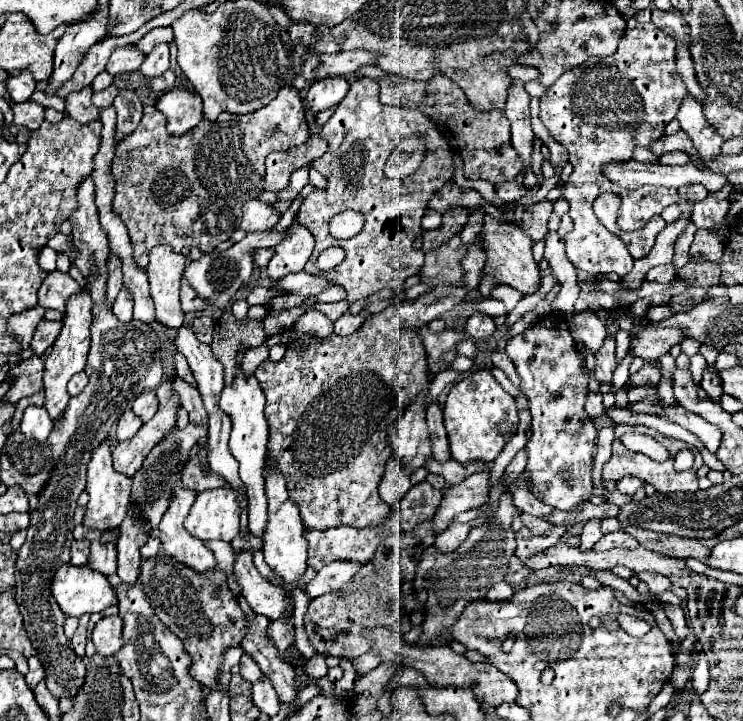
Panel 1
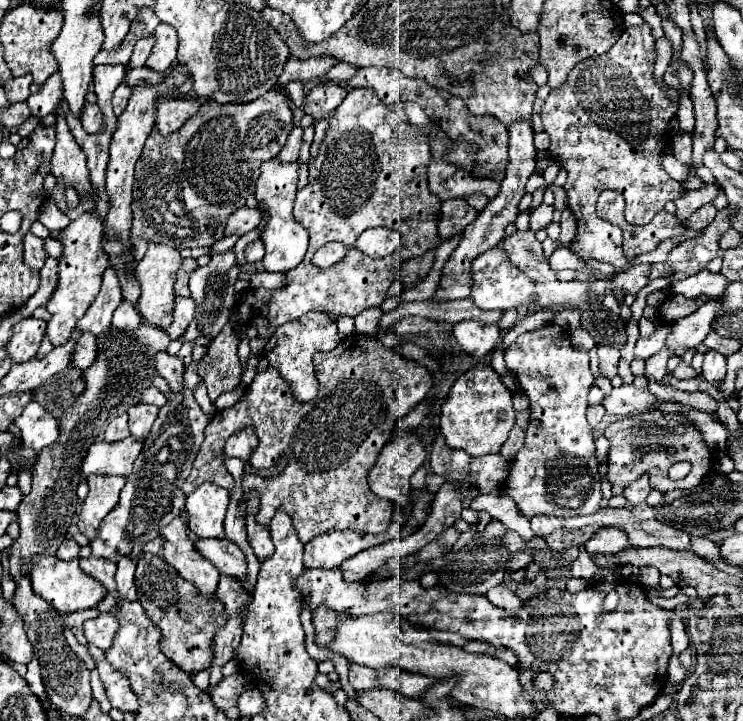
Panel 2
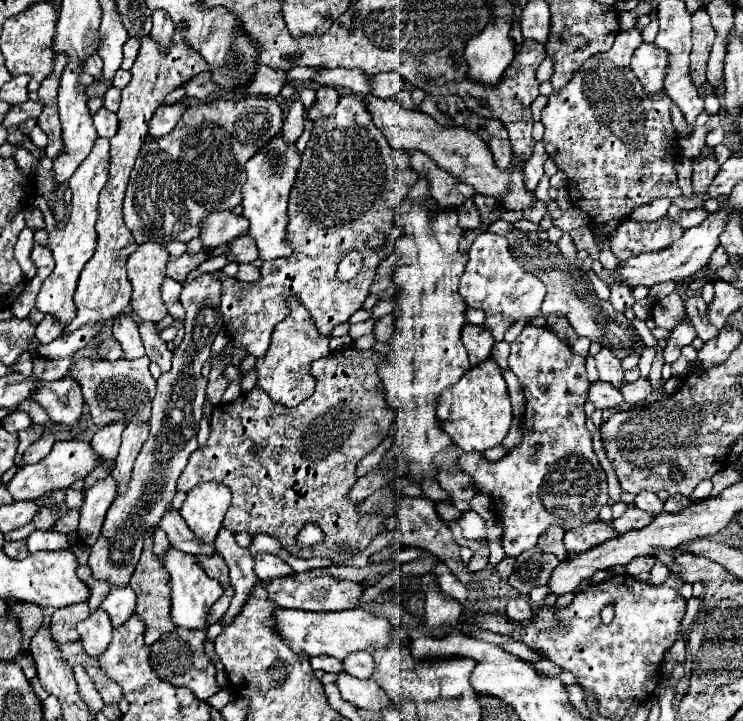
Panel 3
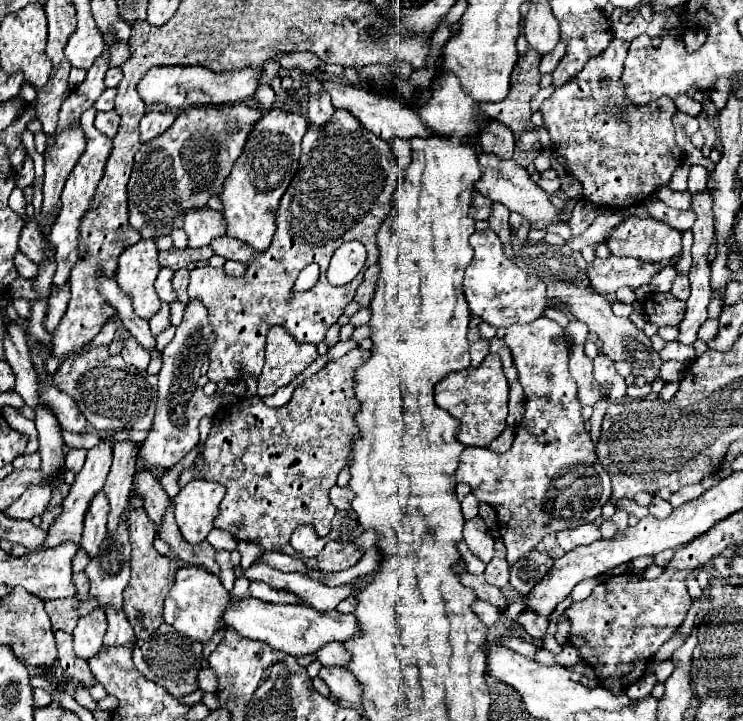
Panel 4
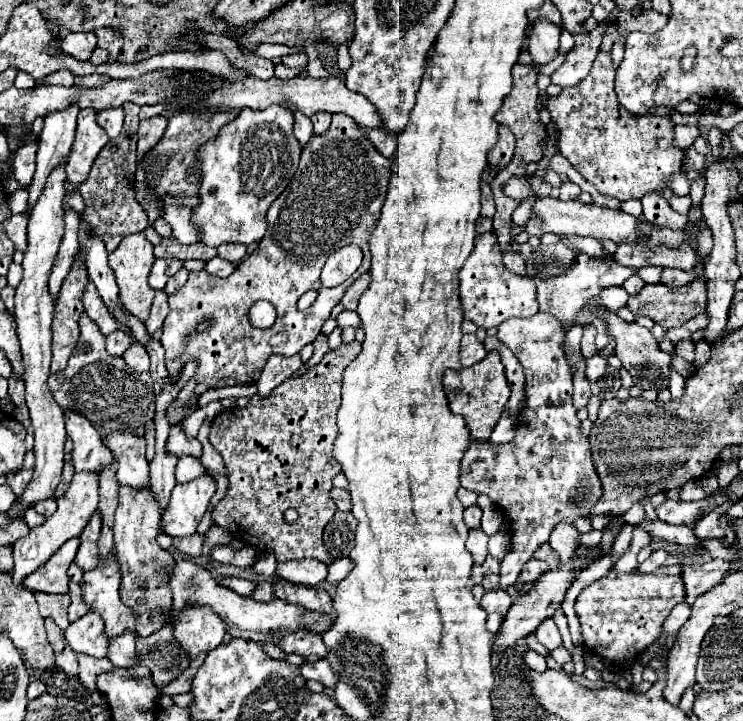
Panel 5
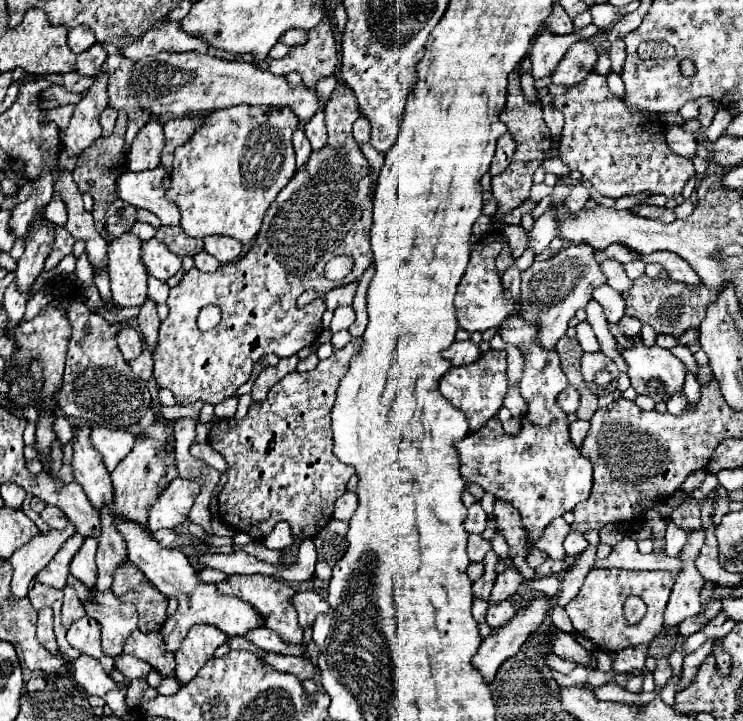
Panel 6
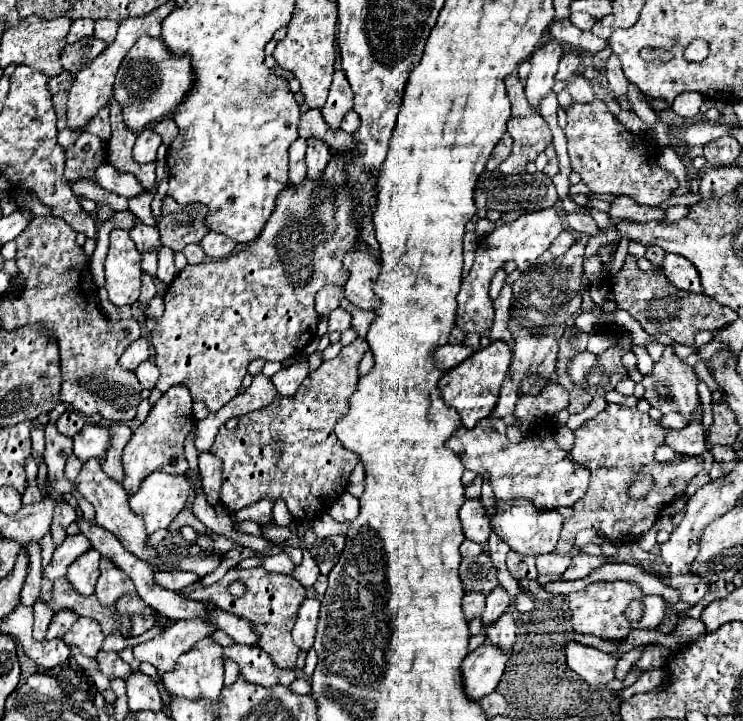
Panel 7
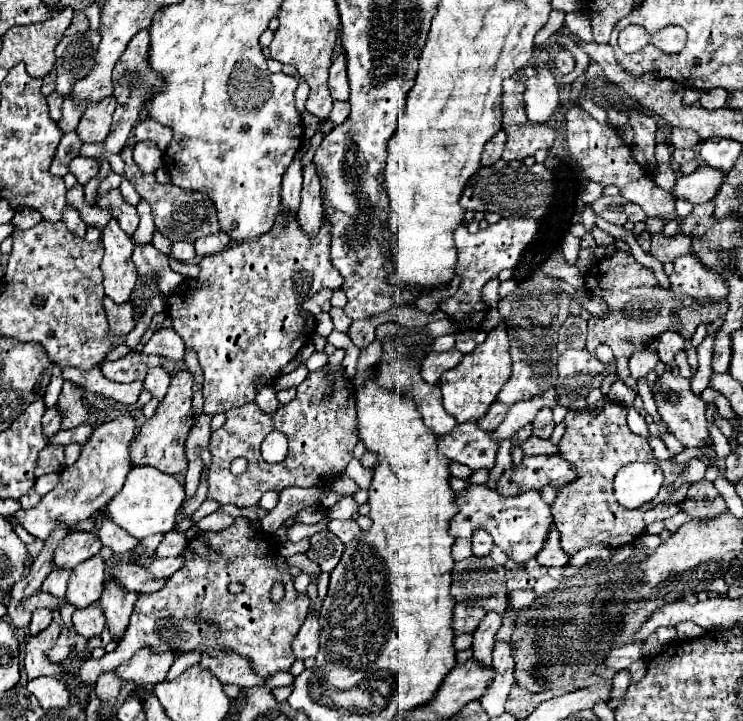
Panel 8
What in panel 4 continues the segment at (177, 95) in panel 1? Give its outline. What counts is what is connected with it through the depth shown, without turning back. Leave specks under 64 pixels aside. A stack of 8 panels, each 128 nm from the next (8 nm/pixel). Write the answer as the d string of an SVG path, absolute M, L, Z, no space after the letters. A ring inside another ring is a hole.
M150 112L140 120L140 140L148 142L168 130L176 120L174 112Z

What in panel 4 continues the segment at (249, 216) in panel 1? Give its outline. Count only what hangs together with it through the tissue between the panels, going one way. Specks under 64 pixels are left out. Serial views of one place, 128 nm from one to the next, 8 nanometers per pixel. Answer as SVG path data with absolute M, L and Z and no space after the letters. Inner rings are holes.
M208 208L188 210L184 216L184 232L188 234L190 248L202 248L210 244L214 238L224 236L222 216L216 210Z

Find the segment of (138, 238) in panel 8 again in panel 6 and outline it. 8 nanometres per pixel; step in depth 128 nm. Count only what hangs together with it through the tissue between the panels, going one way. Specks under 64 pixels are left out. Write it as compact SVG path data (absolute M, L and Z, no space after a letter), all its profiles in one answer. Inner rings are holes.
M154 276L148 278L148 296L150 296L156 304L166 302L168 292L170 292L170 286L168 286L166 282L160 282L160 280L156 280Z

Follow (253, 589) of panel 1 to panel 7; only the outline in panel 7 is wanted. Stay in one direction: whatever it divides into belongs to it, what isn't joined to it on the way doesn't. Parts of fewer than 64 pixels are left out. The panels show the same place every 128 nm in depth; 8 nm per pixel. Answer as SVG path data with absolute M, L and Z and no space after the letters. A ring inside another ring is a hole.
M88 424L72 438L72 442L74 442L74 454L82 462L104 456L104 452L108 450L108 428L98 424Z

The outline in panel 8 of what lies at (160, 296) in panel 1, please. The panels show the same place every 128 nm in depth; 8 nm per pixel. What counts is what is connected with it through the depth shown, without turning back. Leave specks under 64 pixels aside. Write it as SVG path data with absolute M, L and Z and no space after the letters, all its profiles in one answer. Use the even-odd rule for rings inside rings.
M112 218L108 228L102 232L102 244L104 258L100 262L100 270L104 274L104 292L116 304L128 302L138 280L136 266L130 260L132 236L128 236L116 224L116 218Z

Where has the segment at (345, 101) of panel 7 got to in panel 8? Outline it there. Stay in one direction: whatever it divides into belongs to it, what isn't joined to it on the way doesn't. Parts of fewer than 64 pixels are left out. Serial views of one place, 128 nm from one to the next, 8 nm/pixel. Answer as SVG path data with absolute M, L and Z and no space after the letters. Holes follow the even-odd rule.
M340 54L336 56L336 60L332 62L330 68L330 90L332 90L332 98L334 100L348 100L350 88L348 88L348 74L346 74L346 56Z

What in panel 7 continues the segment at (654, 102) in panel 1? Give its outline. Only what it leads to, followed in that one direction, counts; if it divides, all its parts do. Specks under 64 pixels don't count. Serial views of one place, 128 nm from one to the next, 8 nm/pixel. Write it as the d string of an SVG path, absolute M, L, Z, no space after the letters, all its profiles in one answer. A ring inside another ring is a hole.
M602 100L590 104L574 102L568 110L568 124L564 128L568 140L568 156L572 170L580 174L582 182L594 194L624 194L634 198L640 206L658 208L678 188L676 178L656 164L658 148L646 134L632 134L606 108Z

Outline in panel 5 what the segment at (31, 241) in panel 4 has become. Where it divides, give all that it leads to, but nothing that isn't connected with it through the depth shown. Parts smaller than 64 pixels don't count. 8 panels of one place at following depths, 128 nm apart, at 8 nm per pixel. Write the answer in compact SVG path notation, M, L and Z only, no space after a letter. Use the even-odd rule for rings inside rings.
M14 214L14 216L10 216L8 220L4 220L4 224L2 224L2 228L4 228L4 232L8 234L8 238L12 240L12 244L14 244L14 248L16 250L26 250L26 224L28 224L28 216L24 216L24 214Z

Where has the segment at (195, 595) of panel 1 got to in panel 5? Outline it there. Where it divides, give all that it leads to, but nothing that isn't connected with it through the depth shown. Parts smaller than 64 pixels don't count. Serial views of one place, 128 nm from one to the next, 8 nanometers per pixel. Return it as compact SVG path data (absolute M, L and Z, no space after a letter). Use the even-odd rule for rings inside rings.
M122 484L118 488L118 508L114 516L114 554L120 564L120 598L126 606L130 606L136 614L136 634L138 636L150 636L152 632L160 630L164 624L170 622L170 610L172 610L172 594L166 586L160 584L160 574L156 574L156 568L168 568L174 564L174 558L164 552L156 544L156 534L160 532L160 502L156 500L156 494L148 488L148 492L140 492L140 488L128 488Z

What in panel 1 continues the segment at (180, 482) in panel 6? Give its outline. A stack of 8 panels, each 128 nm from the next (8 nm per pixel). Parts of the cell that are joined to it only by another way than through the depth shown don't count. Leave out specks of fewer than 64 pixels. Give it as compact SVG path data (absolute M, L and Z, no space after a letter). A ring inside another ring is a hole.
M230 486L204 490L196 496L186 518L186 530L198 540L232 542L240 532L236 494Z

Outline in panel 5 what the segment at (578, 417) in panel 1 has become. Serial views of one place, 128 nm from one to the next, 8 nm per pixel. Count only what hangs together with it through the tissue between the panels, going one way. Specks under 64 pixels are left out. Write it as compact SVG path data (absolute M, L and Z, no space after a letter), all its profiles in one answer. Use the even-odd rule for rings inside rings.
M546 312L536 316L506 320L498 326L498 340L504 342L520 360L526 376L526 410L518 416L518 430L512 442L492 444L490 440L470 440L468 450L460 462L460 484L466 490L486 494L512 520L512 548L500 562L500 588L508 590L518 582L518 574L532 558L534 550L548 542L552 528L560 522L572 524L580 516L588 516L590 508L602 496L600 480L590 458L590 444L580 434L580 420L572 406L572 372L568 368L562 342L564 328Z

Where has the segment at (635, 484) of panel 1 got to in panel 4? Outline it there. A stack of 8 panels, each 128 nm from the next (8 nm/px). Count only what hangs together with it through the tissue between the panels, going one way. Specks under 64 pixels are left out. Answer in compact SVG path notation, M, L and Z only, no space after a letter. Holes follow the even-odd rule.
M654 496L654 500L652 500L652 504L650 504L648 510L650 510L650 514L652 514L654 518L664 518L664 516L670 516L670 514L672 514L670 502L662 500L660 496Z

